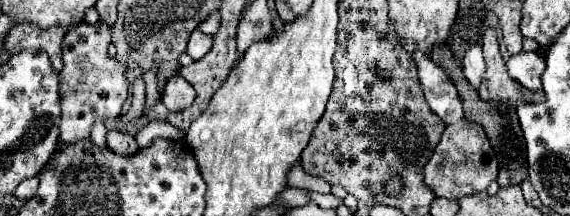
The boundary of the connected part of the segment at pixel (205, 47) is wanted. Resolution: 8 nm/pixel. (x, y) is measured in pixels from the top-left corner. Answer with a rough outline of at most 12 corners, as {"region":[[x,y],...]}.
{"region":[[194,29],[186,53],[202,59],[212,47],[212,37]]}

